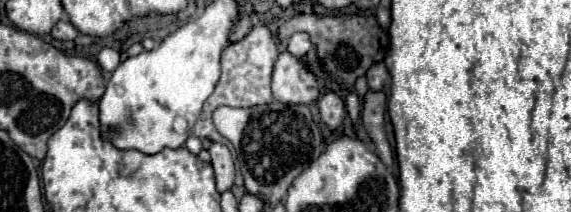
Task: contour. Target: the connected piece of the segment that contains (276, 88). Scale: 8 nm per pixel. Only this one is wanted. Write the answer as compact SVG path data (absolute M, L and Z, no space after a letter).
M281 52L273 66L273 98L277 102L311 104L319 96L317 76L291 52Z

